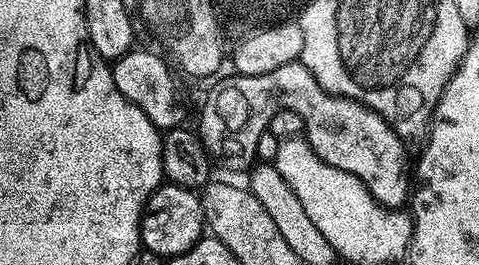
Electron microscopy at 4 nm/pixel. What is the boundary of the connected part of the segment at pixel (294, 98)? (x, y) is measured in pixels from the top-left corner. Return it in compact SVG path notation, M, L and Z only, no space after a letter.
M292 61L259 75L232 74L205 92L204 98L206 104L202 107L202 117L198 127L196 126L197 132L209 154L215 160L223 159L232 170L245 172L255 162L257 142L260 135L269 128L272 117L276 117L278 111L291 111L300 113L306 126L304 138L323 161L336 169L352 173L352 177L356 177L370 190L380 206L389 209L402 209L407 206L412 195L412 167L411 164L410 167L406 164L407 144L372 108L324 90L301 61Z

